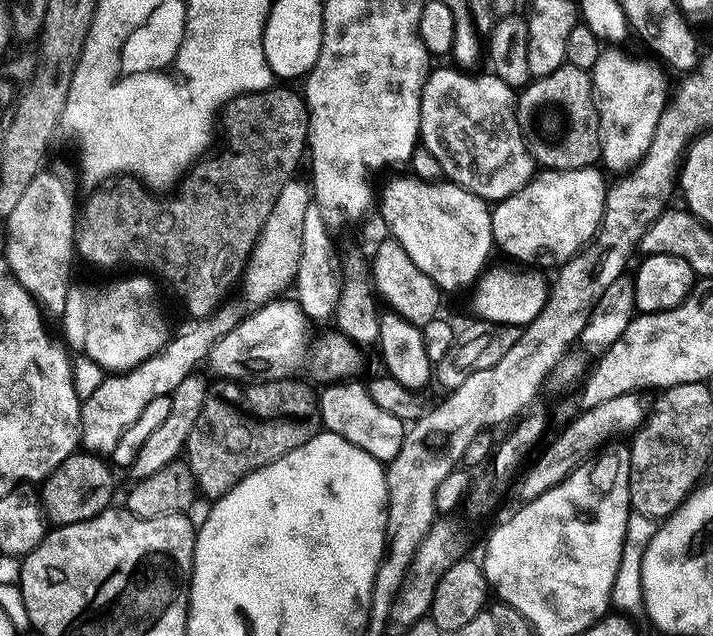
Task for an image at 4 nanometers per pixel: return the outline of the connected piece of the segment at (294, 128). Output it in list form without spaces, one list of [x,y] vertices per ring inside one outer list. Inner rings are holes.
[[[273,86],[271,88],[267,88],[266,90],[262,90],[261,92],[246,92],[243,96],[236,96],[235,98],[233,98],[233,100],[229,100],[228,103],[224,105],[222,111],[219,113],[218,116],[219,140],[221,136],[220,149],[218,149],[217,152],[215,152],[215,150],[209,151],[207,155],[205,155],[203,158],[197,159],[195,163],[193,163],[191,167],[187,169],[186,175],[183,177],[183,179],[185,178],[185,180],[182,181],[183,179],[181,179],[179,181],[179,184],[181,183],[180,189],[178,189],[177,192],[173,194],[173,196],[155,196],[154,193],[147,192],[147,190],[143,188],[143,186],[145,187],[145,185],[141,183],[141,181],[137,179],[137,177],[131,174],[121,174],[119,176],[113,176],[103,182],[97,183],[95,187],[93,187],[96,189],[94,189],[93,192],[89,194],[88,201],[86,201],[85,204],[83,201],[82,211],[79,213],[78,216],[78,227],[76,229],[76,256],[79,257],[79,259],[84,259],[85,262],[88,264],[93,264],[93,266],[96,268],[133,268],[133,270],[131,270],[133,273],[147,274],[149,277],[155,278],[157,281],[159,281],[161,285],[163,285],[162,283],[169,284],[169,286],[172,287],[174,291],[176,291],[177,298],[180,299],[182,303],[184,303],[185,310],[188,311],[190,315],[194,316],[193,318],[211,317],[213,313],[217,311],[217,309],[215,310],[215,308],[223,302],[224,295],[226,295],[227,292],[230,291],[236,283],[237,285],[241,283],[244,271],[248,267],[248,258],[252,254],[252,248],[254,247],[254,245],[256,245],[256,239],[260,237],[260,231],[263,230],[264,223],[268,218],[270,218],[270,212],[274,210],[274,204],[278,202],[278,196],[282,194],[282,186],[286,186],[286,182],[293,179],[293,177],[297,175],[296,167],[299,166],[300,159],[302,159],[303,156],[305,159],[306,156],[306,149],[308,147],[308,104],[304,101],[303,95],[301,95],[301,93],[297,91],[297,89],[295,92],[294,89],[290,88],[292,86],[284,87],[288,88],[279,88],[279,86]]]

